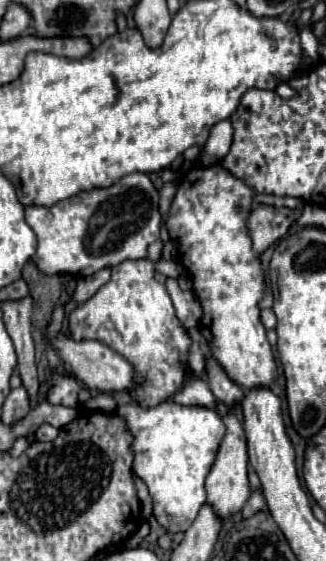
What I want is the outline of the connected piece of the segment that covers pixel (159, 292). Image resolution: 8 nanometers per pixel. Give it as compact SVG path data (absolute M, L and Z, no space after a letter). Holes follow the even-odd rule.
M124 260L122 264L112 268L112 278L108 284L104 284L88 302L78 306L70 314L70 336L74 340L86 338L86 340L98 340L112 350L116 350L120 356L124 356L136 374L136 400L142 408L152 408L160 402L166 402L172 398L172 394L184 384L184 370L188 350L190 350L190 338L180 320L176 318L172 300L168 298L166 288L152 276L152 262L150 260ZM106 322L112 324L112 328L106 326Z

